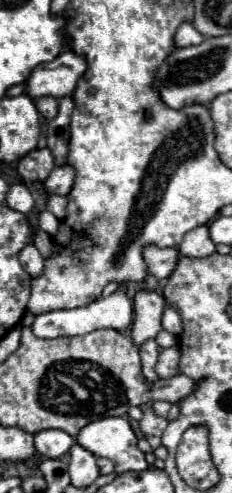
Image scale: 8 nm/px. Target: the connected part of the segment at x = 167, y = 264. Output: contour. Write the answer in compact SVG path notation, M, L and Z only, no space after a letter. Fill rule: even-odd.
M146 247L144 249L144 259L146 259L148 269L150 269L150 273L154 277L166 279L174 271L174 267L176 267L176 263L180 259L180 251L176 247L170 247L170 249Z

